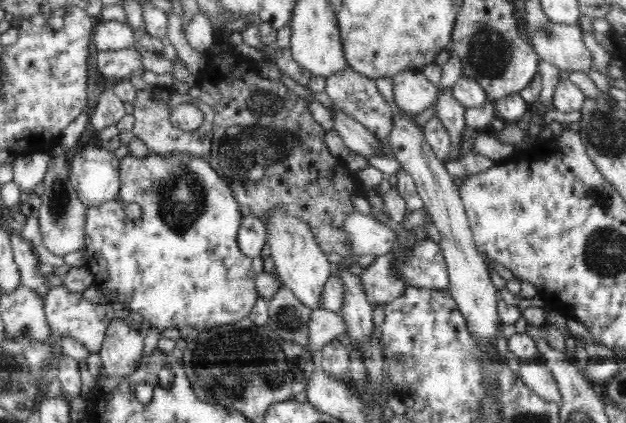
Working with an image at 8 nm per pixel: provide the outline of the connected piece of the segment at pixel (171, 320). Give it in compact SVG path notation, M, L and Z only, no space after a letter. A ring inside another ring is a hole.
M176 152L169 154L149 153L143 158L137 158L131 154L126 155L119 161L120 174L120 189L115 198L103 202L99 206L87 207L85 229L85 251L90 257L89 266L94 276L94 285L101 290L107 300L106 304L95 304L87 301L81 294L71 294L65 288L65 285L51 286L49 292L45 294L44 299L44 313L46 314L46 321L49 329L54 335L70 336L75 340L83 343L91 353L96 353L100 350L107 326L111 322L112 304L114 302L122 302L129 308L134 315L140 318L147 318L152 326L157 326L159 329L177 328L182 329L183 326L192 326L193 328L207 330L208 328L221 327L225 324L236 323L245 317L249 317L251 321L258 325L267 325L269 320L268 300L260 297L256 287L257 272L253 269L253 259L241 253L240 246L238 246L237 232L241 228L241 212L239 211L239 202L235 199L235 195L226 180L223 180L215 169L211 166L208 159L203 157L191 156L187 153ZM131 204L139 204L141 208L141 218L131 218L125 208L129 208Z

